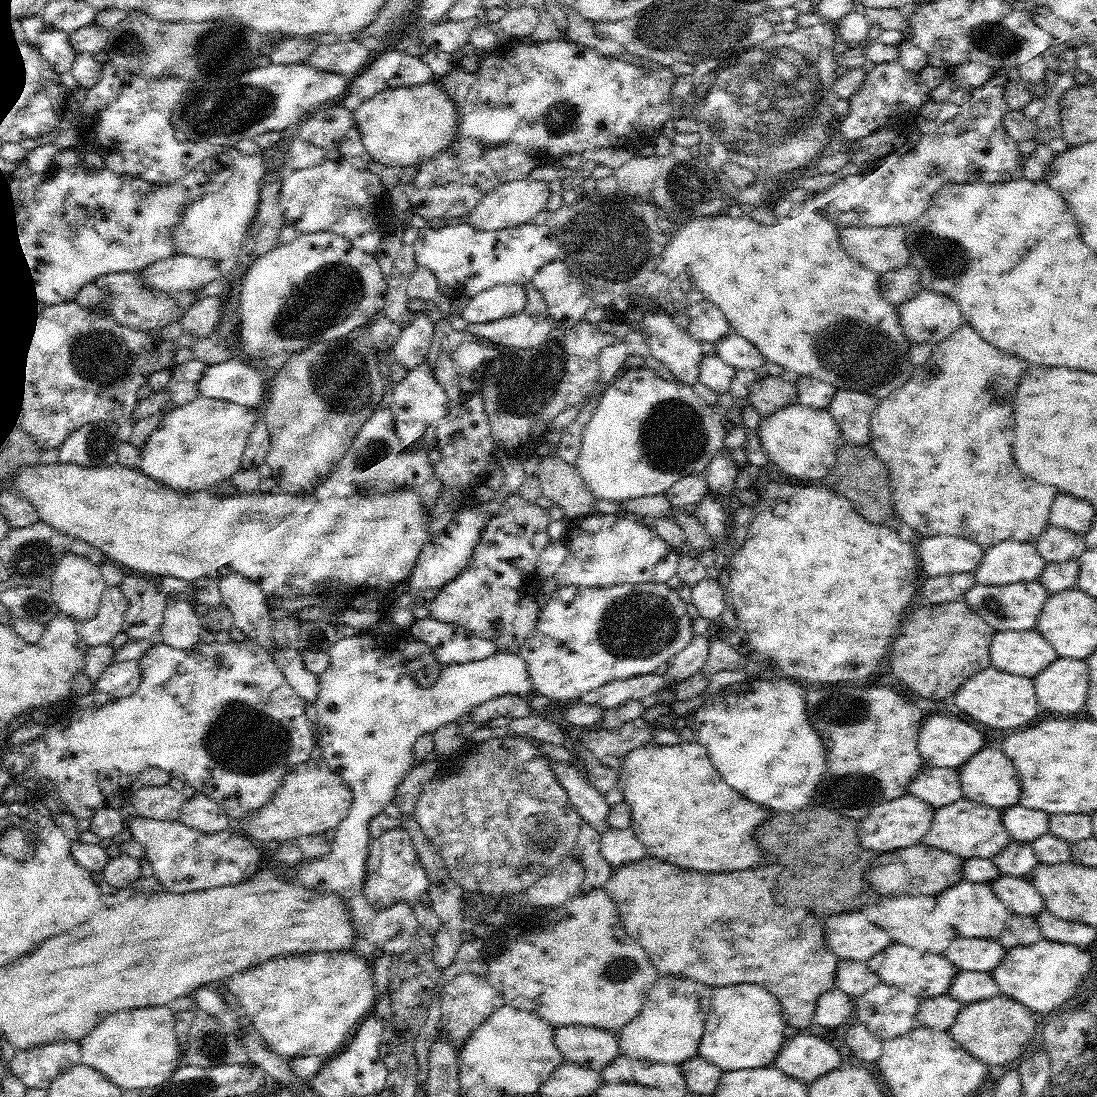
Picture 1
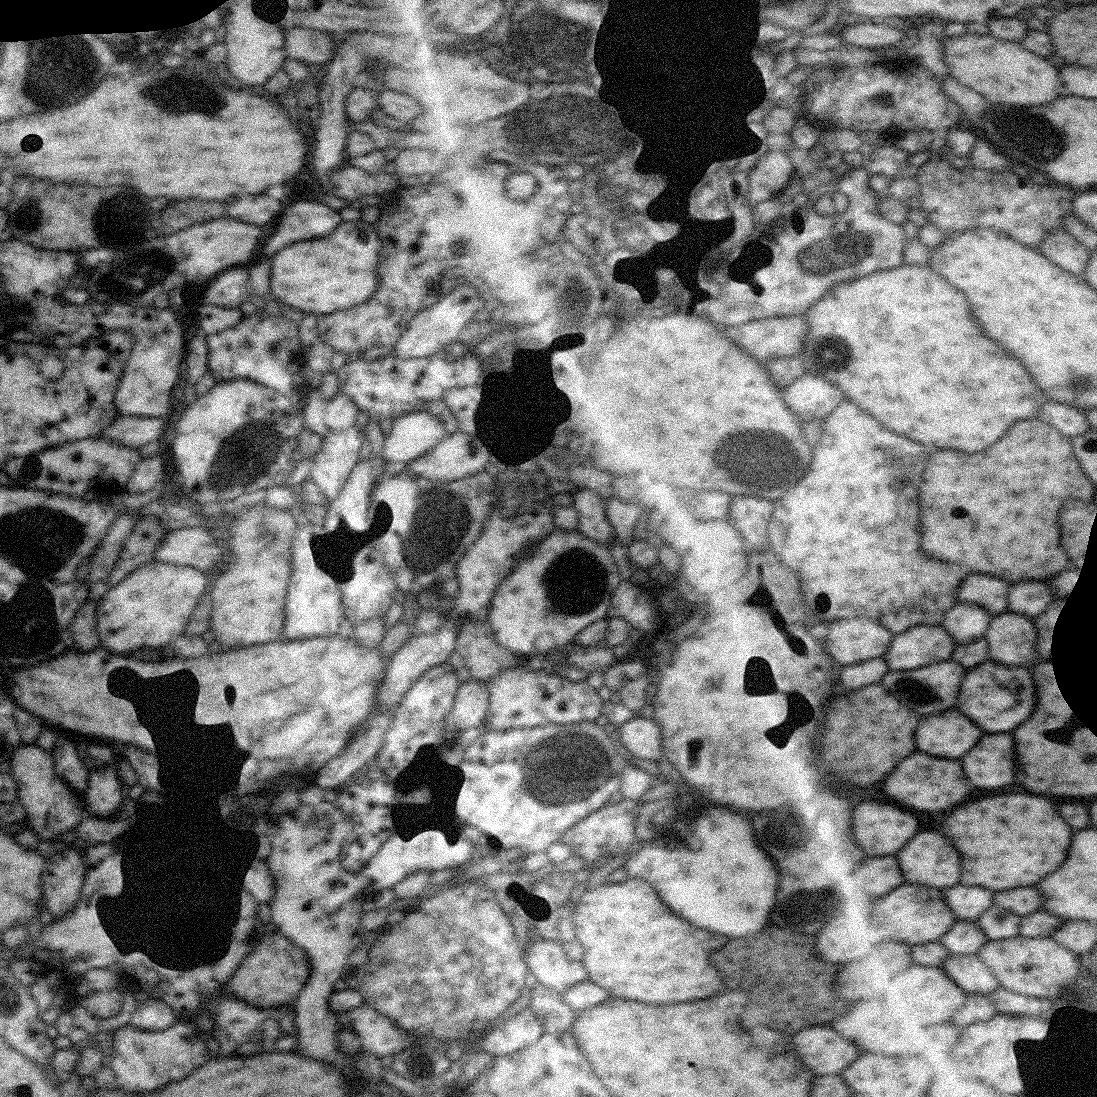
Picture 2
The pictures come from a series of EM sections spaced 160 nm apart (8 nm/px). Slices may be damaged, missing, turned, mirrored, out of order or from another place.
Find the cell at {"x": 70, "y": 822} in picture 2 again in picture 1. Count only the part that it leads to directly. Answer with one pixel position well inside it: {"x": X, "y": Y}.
{"x": 77, "y": 586}

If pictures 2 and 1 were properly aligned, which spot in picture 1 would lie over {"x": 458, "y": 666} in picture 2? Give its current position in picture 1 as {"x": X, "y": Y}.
{"x": 547, "y": 509}

